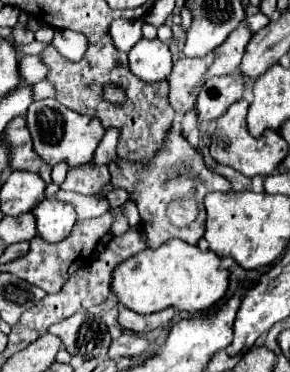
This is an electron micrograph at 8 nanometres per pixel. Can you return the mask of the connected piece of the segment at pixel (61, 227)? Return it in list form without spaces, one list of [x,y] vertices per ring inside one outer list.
[[[43,199],[41,203],[37,203],[33,207],[33,215],[37,217],[39,237],[43,237],[47,243],[63,241],[77,221],[73,205],[53,199]]]

